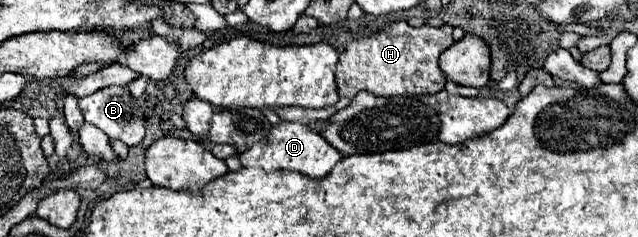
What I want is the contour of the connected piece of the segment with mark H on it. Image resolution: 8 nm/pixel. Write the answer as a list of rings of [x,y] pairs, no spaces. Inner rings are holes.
[[[393,22],[377,30],[377,34],[353,40],[339,56],[337,64],[337,86],[339,86],[339,102],[331,108],[321,110],[301,110],[301,108],[275,108],[275,114],[283,120],[291,122],[315,122],[327,120],[337,110],[345,108],[353,96],[361,90],[367,90],[375,96],[421,96],[421,94],[437,94],[445,88],[445,74],[439,68],[439,56],[447,50],[455,40],[451,36],[453,28],[443,24],[441,28],[421,26],[413,28],[407,22]]]

